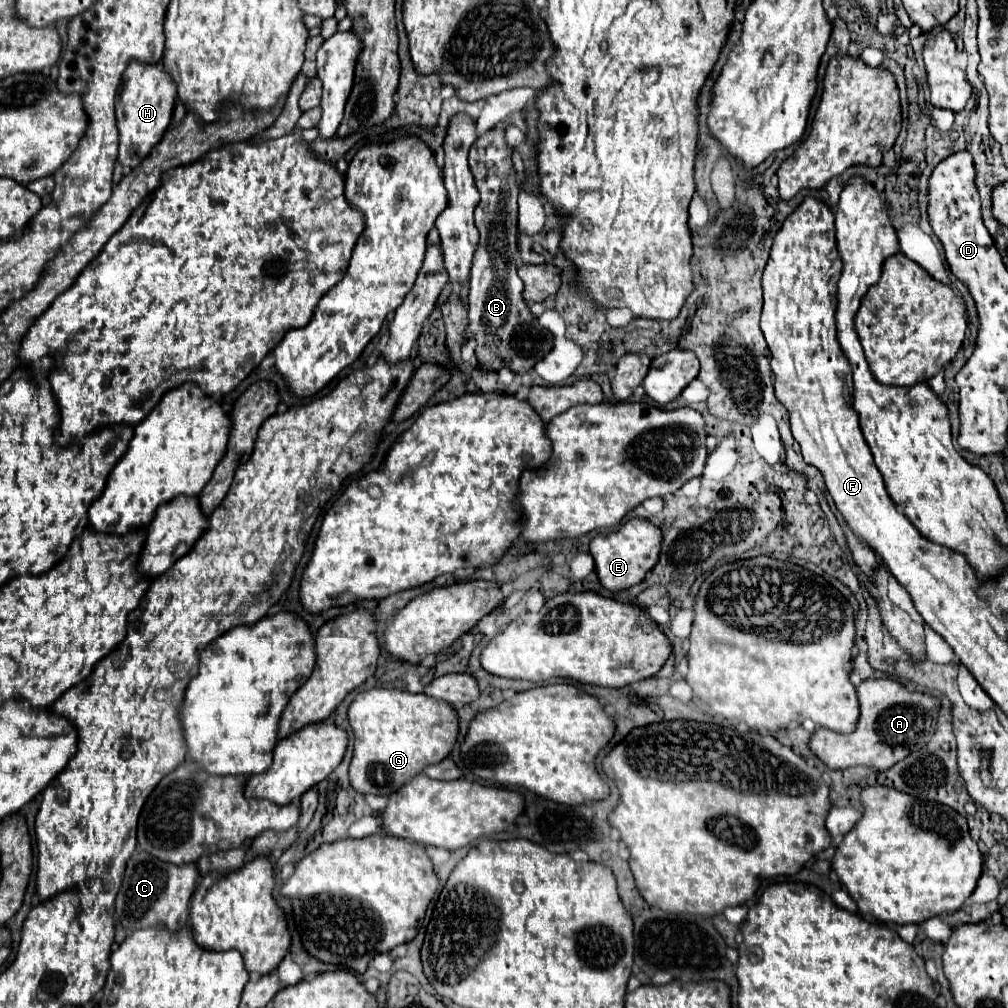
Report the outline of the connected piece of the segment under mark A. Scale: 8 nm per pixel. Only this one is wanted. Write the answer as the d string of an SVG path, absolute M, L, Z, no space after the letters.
M866 679L858 687L860 697L860 721L854 733L840 735L830 729L816 729L810 741L810 749L830 769L848 769L866 765L876 771L892 767L902 761L910 751L920 749L934 733L938 719L938 697L930 693L908 691L894 679Z

